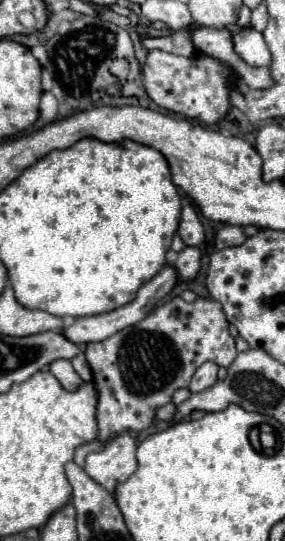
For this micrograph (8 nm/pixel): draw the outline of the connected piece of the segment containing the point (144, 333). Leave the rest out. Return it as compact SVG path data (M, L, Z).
M174 297L164 305L156 307L138 325L126 327L104 341L88 343L84 349L84 355L92 367L94 385L98 391L98 413L96 413L98 429L100 429L98 437L100 441L106 441L124 431L146 429L154 421L154 411L170 403L170 397L176 389L188 387L190 377L202 363L212 361L220 367L228 367L236 357L236 345L232 335L228 333L228 321L218 301L198 297L196 301L186 303L182 301L182 297Z

